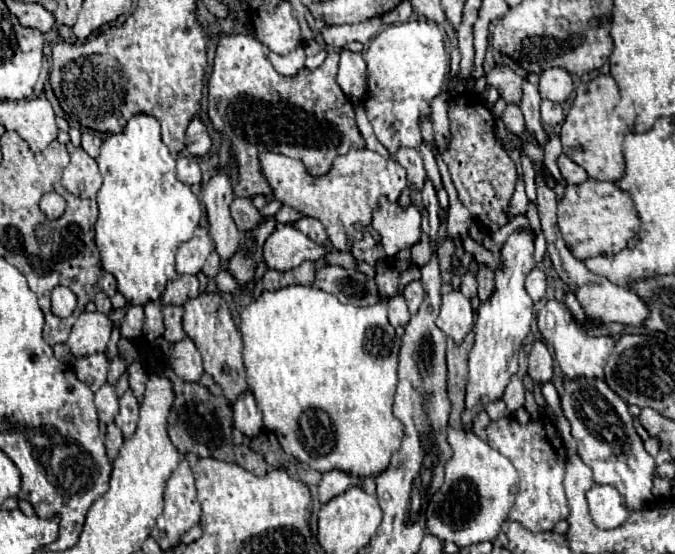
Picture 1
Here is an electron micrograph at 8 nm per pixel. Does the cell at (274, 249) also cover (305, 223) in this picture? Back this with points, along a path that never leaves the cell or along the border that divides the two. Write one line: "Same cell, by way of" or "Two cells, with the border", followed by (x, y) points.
Two cells, with the border (295, 225), (297, 230), (303, 232), (315, 244), (329, 248)

